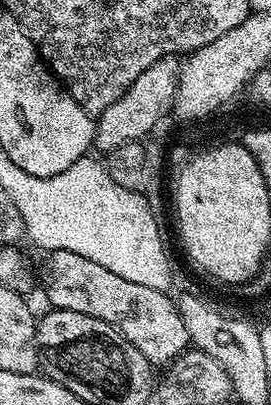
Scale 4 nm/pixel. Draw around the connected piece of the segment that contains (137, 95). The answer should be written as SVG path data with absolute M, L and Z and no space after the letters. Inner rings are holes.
M174 57L161 59L144 69L144 73L140 73L140 77L132 81L130 88L97 116L94 124L94 147L102 150L102 153L109 153L120 149L120 145L145 140L150 135L149 131L161 121L162 114L171 110L174 91L178 87L179 70L179 60Z

